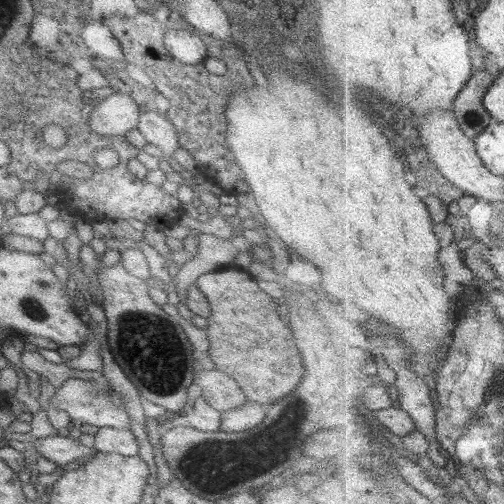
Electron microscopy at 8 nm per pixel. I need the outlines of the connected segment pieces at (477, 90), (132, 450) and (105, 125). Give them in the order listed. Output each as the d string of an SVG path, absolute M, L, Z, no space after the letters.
M485 69L475 70L469 86L465 87L454 102L453 108L458 123L471 140L477 138L493 122L491 114L486 110L484 98L494 80L495 78Z
M99 428L94 434L93 447L100 453L117 453L124 457L137 455L137 441L129 429Z
M112 93L91 110L89 129L103 137L124 136L136 129L139 116L139 109L132 97Z

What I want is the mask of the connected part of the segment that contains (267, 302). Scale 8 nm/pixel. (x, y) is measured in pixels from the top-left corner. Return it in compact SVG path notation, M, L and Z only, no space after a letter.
M225 270L201 274L194 283L185 289L187 314L197 314L206 319L205 332L209 348L206 355L212 360L215 370L231 376L246 396L249 403L256 405L273 404L287 396L299 384L303 376L301 356L295 350L295 342L287 323L279 319L282 311L274 299L252 278L248 271Z

